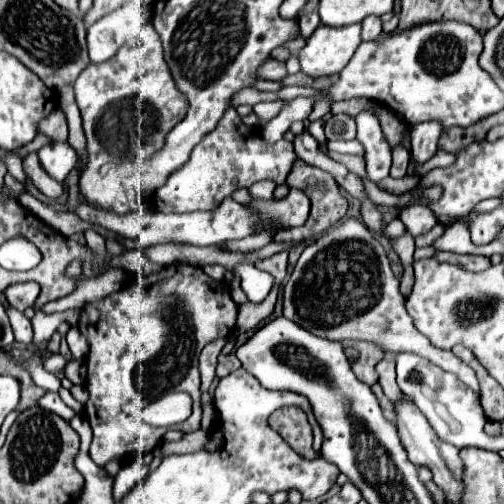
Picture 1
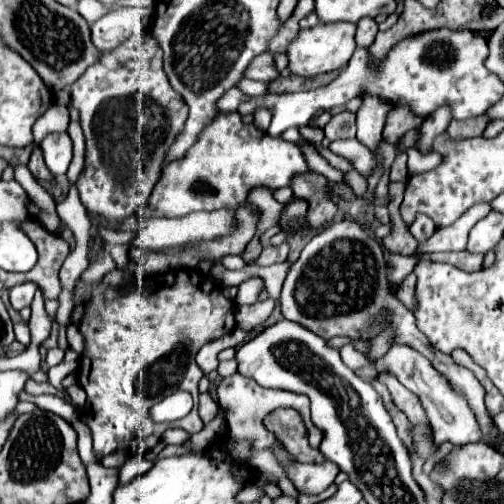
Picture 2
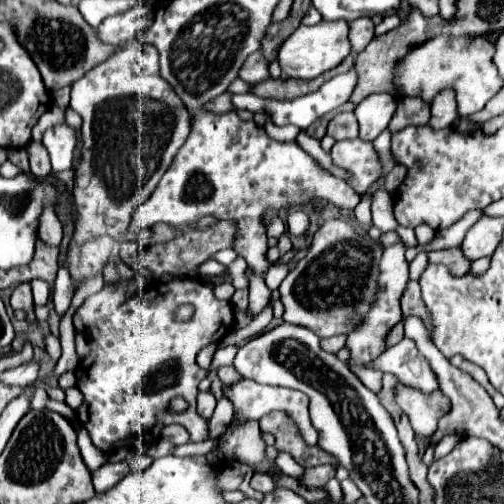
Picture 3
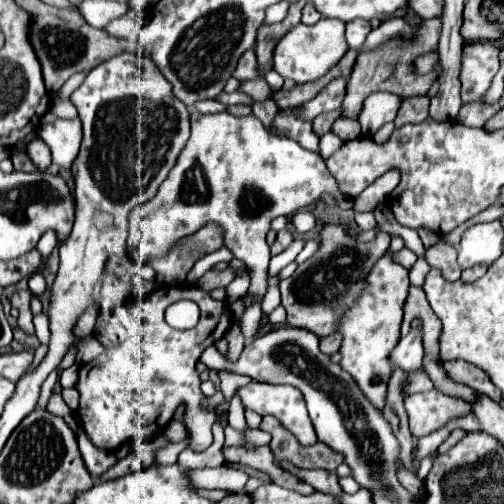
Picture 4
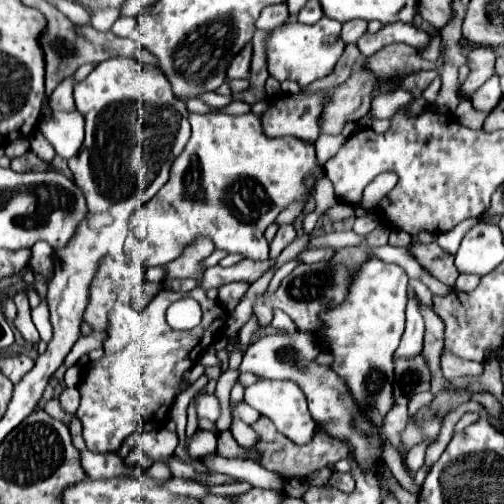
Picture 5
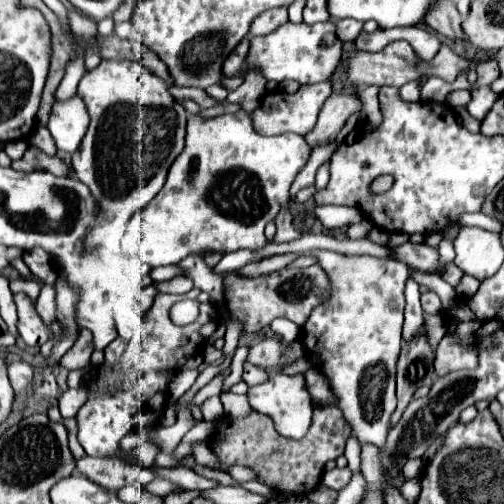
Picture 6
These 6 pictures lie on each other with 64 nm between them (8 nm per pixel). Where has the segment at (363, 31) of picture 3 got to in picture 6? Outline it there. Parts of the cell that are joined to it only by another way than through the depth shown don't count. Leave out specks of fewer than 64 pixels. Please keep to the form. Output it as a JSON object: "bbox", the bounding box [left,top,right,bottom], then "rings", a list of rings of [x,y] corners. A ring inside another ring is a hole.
{"bbox":[334,18,362,42],"rings":[[[346,18],[346,20],[334,20],[336,24],[336,36],[342,40],[342,42],[350,42],[354,40],[360,30],[362,30],[362,22],[360,20],[352,20],[352,18]]]}

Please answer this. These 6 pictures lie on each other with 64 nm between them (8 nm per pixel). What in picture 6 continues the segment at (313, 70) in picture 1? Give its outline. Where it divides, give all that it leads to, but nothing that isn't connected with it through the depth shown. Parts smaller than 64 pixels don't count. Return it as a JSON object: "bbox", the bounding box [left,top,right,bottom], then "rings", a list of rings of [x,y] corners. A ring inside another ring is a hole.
{"bbox":[242,20,342,84],"rings":[[[330,20],[318,24],[288,22],[268,36],[256,36],[250,40],[250,50],[242,64],[242,72],[246,74],[248,70],[256,70],[266,80],[274,80],[274,82],[282,82],[282,80],[298,80],[300,84],[330,82],[340,52],[342,52],[342,42],[338,40],[334,24]]]}

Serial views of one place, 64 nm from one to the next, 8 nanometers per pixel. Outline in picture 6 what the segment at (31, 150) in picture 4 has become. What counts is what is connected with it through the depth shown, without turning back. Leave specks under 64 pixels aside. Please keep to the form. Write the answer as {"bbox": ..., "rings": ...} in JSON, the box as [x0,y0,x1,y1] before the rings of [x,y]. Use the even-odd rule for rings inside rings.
{"bbox":[30,126,56,156],"rings":[[[38,126],[38,128],[34,130],[34,134],[30,136],[30,144],[34,144],[36,148],[40,148],[40,150],[48,152],[50,156],[52,156],[52,154],[56,154],[54,138],[52,138],[52,134],[48,132],[48,128],[46,128],[46,126]]]}

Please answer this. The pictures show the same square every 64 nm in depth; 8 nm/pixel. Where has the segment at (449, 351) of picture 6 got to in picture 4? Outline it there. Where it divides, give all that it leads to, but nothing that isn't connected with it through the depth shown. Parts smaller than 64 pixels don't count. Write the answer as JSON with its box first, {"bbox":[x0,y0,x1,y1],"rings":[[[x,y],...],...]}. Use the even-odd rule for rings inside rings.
{"bbox":[442,360,502,402],"rings":[[[446,360],[442,366],[444,366],[450,380],[472,386],[474,390],[484,392],[494,402],[498,402],[502,398],[500,390],[490,382],[488,374],[482,368],[478,368],[476,364],[470,364],[470,362],[464,362],[464,360]]]}

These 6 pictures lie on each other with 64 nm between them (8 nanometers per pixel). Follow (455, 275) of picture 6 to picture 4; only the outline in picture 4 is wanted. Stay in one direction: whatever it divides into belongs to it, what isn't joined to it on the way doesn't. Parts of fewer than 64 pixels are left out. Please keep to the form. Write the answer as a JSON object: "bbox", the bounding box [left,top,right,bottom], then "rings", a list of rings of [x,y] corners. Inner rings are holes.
{"bbox":[424,242,460,280],"rings":[[[436,242],[434,246],[426,248],[424,252],[424,258],[426,262],[432,266],[432,268],[438,268],[442,272],[442,278],[444,280],[458,280],[460,278],[460,268],[456,264],[456,248],[452,248],[450,244],[444,244],[444,242]]]}

